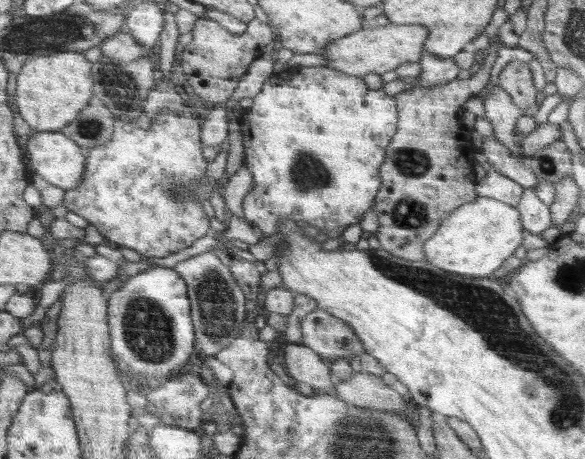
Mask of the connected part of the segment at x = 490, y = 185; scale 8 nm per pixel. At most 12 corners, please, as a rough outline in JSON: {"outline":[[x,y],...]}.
{"outline":[[480,150],[478,164],[487,172],[478,196],[517,207],[524,187],[492,167]]}

